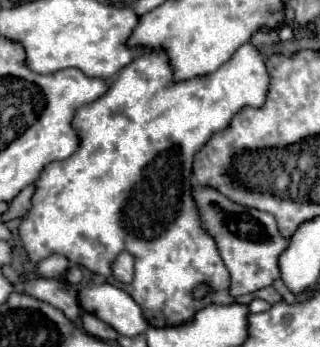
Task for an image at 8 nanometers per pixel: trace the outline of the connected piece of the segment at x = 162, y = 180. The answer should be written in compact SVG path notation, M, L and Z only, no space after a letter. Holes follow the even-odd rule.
M252 44L240 46L216 72L184 82L172 82L172 70L164 52L154 50L138 56L118 72L104 96L76 110L72 126L80 138L78 150L62 162L48 164L34 182L36 192L32 206L18 226L18 236L28 258L40 262L50 254L62 254L70 262L102 274L110 284L126 290L138 306L142 306L148 324L156 328L190 322L198 310L210 304L248 304L254 298L278 304L282 296L274 286L238 298L228 294L230 272L218 254L214 238L202 228L192 186L188 186L194 152L200 150L214 132L224 130L238 110L244 106L262 106L268 82L264 56ZM122 250L128 250L136 260L134 280L130 284L122 284L112 276L112 262ZM200 282L208 282L214 290L204 300L194 300L192 290Z

